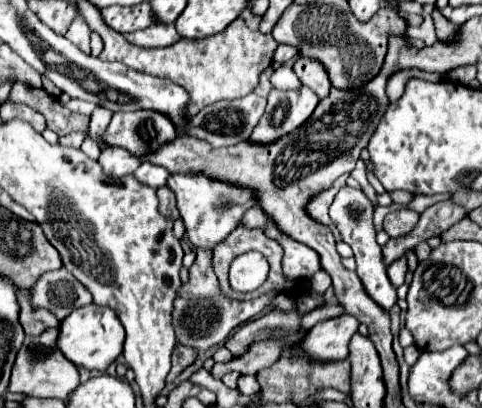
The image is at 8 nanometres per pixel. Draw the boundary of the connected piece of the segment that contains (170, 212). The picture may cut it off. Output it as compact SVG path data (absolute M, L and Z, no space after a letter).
M160 187L160 189L156 191L156 195L158 195L158 201L160 201L158 211L160 211L166 219L176 221L180 215L178 215L178 209L176 209L176 199L174 199L174 193L172 193L168 187Z

